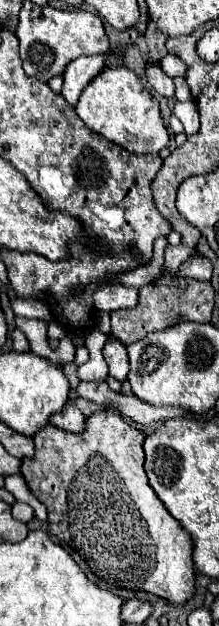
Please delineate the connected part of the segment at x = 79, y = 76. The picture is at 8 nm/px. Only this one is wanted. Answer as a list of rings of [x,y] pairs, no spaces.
[[[117,46],[117,48],[109,48],[107,52],[103,54],[93,54],[93,56],[81,56],[81,58],[75,58],[65,74],[63,74],[63,90],[61,90],[61,96],[71,104],[75,106],[83,88],[105,68],[109,56],[117,56],[121,58],[125,54],[125,46]]]

